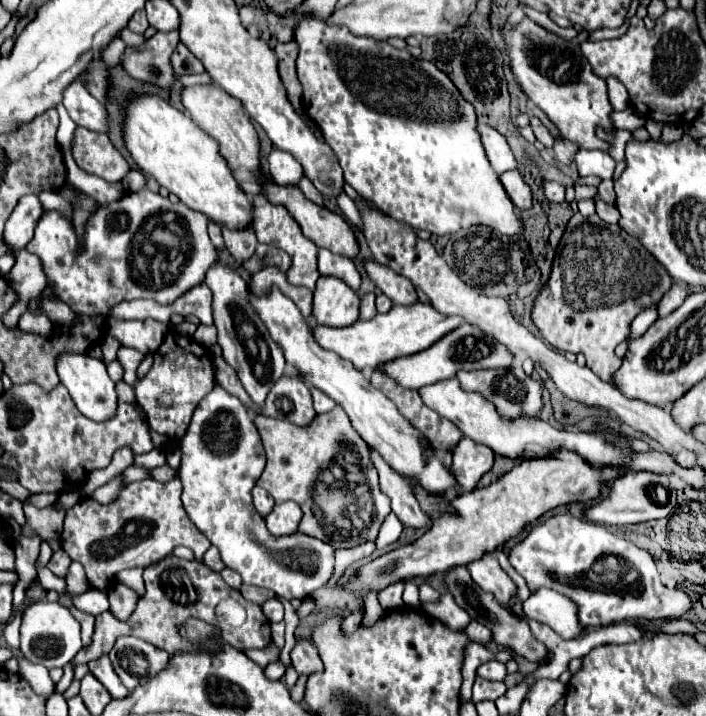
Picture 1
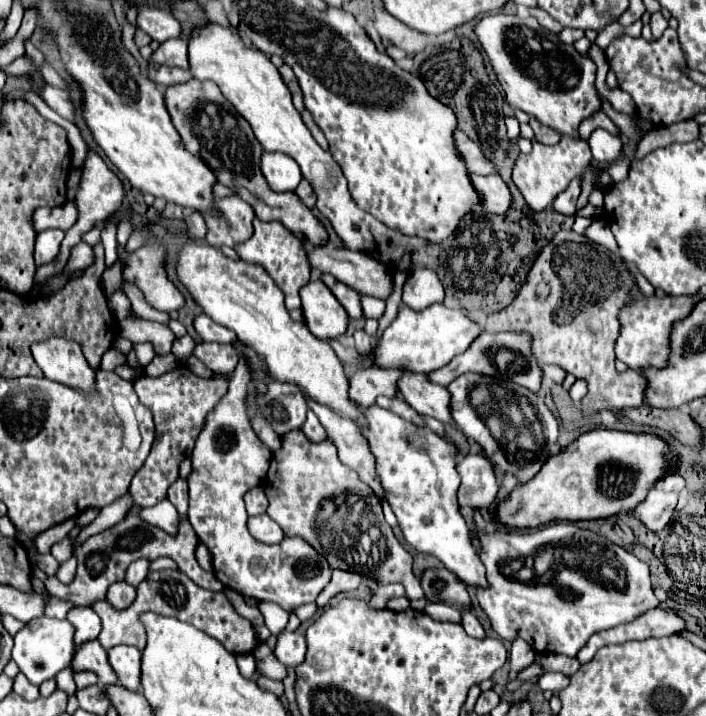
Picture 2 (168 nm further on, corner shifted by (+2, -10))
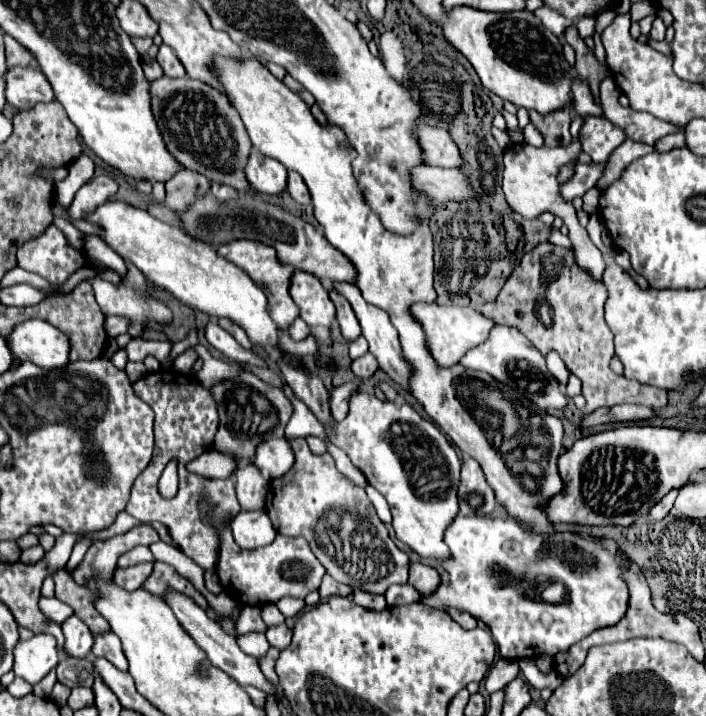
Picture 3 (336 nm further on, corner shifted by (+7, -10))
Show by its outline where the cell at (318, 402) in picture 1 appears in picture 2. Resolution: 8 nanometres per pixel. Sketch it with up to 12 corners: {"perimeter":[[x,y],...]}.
{"perimeter":[[313,412],[301,430],[311,442],[327,438],[325,428]]}

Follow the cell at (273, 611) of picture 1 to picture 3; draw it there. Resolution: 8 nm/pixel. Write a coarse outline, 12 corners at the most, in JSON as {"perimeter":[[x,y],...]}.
{"perimeter":[[282,598],[278,609],[286,618],[294,618],[302,608],[300,598]]}

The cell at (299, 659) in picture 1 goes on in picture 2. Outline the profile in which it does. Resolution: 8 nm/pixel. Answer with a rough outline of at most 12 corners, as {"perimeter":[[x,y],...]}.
{"perimeter":[[281,632],[275,656],[285,666],[305,660],[305,636]]}

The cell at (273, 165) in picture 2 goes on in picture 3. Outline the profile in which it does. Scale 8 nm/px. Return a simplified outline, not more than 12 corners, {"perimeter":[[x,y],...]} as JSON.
{"perimeter":[[252,148],[246,178],[260,194],[280,194],[288,170]]}

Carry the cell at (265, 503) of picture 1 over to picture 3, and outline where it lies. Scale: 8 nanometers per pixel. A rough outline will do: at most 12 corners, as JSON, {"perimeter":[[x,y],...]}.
{"perimeter":[[254,464],[234,474],[246,512],[264,510],[268,482]]}

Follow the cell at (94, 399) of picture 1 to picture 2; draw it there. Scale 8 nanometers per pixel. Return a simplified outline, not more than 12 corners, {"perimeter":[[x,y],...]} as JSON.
{"perimeter":[[75,340],[31,346],[49,380],[93,390],[95,370]]}

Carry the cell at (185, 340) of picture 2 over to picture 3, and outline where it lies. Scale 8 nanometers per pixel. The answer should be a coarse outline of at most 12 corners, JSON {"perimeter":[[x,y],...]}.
{"perimeter":[[142,338],[126,346],[128,360],[142,362],[148,354],[162,352],[162,364],[168,360],[170,342]]}

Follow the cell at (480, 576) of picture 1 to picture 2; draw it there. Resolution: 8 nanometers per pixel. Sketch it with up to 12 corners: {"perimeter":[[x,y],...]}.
{"perimeter":[[361,410],[405,540],[471,586],[485,566],[457,502],[457,448]]}

